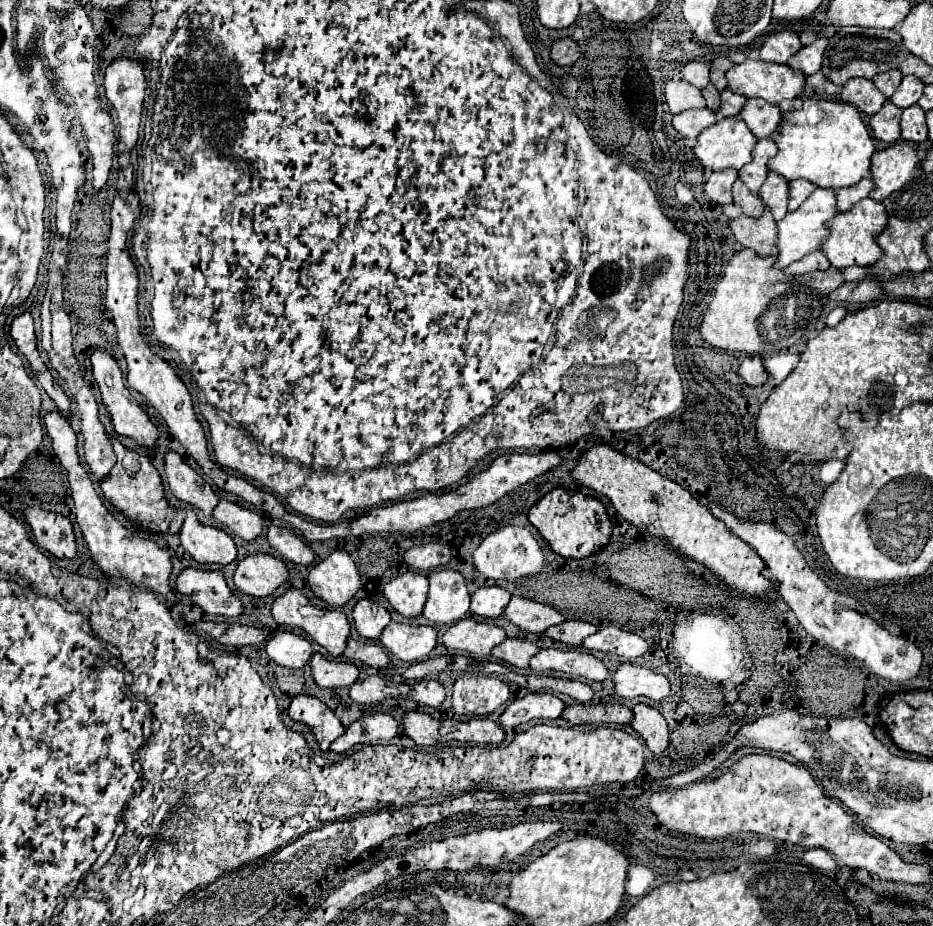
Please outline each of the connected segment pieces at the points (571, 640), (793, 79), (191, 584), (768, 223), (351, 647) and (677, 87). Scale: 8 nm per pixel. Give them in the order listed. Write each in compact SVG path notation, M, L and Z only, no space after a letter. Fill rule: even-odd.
M564 620L562 624L554 624L552 628L546 628L544 636L556 640L556 642L564 642L568 646L580 646L582 640L590 634L596 632L596 626L590 622L582 622L582 620Z
M742 62L726 72L732 92L748 98L764 98L770 104L780 104L786 98L796 98L804 92L806 76L788 68L788 64L774 62Z
M184 568L176 580L180 594L196 594L198 606L212 616L238 616L242 612L240 598L228 588L220 570Z
M764 210L760 218L750 218L742 214L730 222L730 228L736 240L746 248L754 248L756 254L770 256L774 252L778 222L772 220L772 212Z
M350 638L348 646L344 650L344 656L352 658L352 660L360 660L366 666L376 666L376 668L390 666L390 658L386 656L384 648L374 642L360 642L360 640Z
M670 80L664 86L666 102L672 114L680 114L684 110L692 108L706 108L706 100L700 90L696 90L692 84L682 80Z

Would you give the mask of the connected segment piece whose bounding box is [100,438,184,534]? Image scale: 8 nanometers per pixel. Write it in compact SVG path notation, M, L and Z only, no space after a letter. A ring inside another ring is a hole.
M110 438L114 452L116 452L116 464L112 468L112 474L104 476L104 480L100 480L100 488L104 492L104 496L118 508L122 510L128 518L140 522L140 526L152 530L152 532L178 532L182 522L184 522L184 514L174 510L166 500L164 500L164 486L160 480L158 470L152 466L152 462L138 454L128 450L120 440Z

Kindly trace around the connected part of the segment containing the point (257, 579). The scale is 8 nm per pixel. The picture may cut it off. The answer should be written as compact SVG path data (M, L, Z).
M250 554L238 562L234 572L234 588L252 594L268 596L288 578L286 564L270 554Z

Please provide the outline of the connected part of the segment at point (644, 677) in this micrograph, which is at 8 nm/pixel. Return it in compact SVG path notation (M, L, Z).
M622 662L614 672L614 688L616 694L622 698L636 698L648 696L652 700L662 700L670 694L670 684L666 676L656 674L648 668Z

